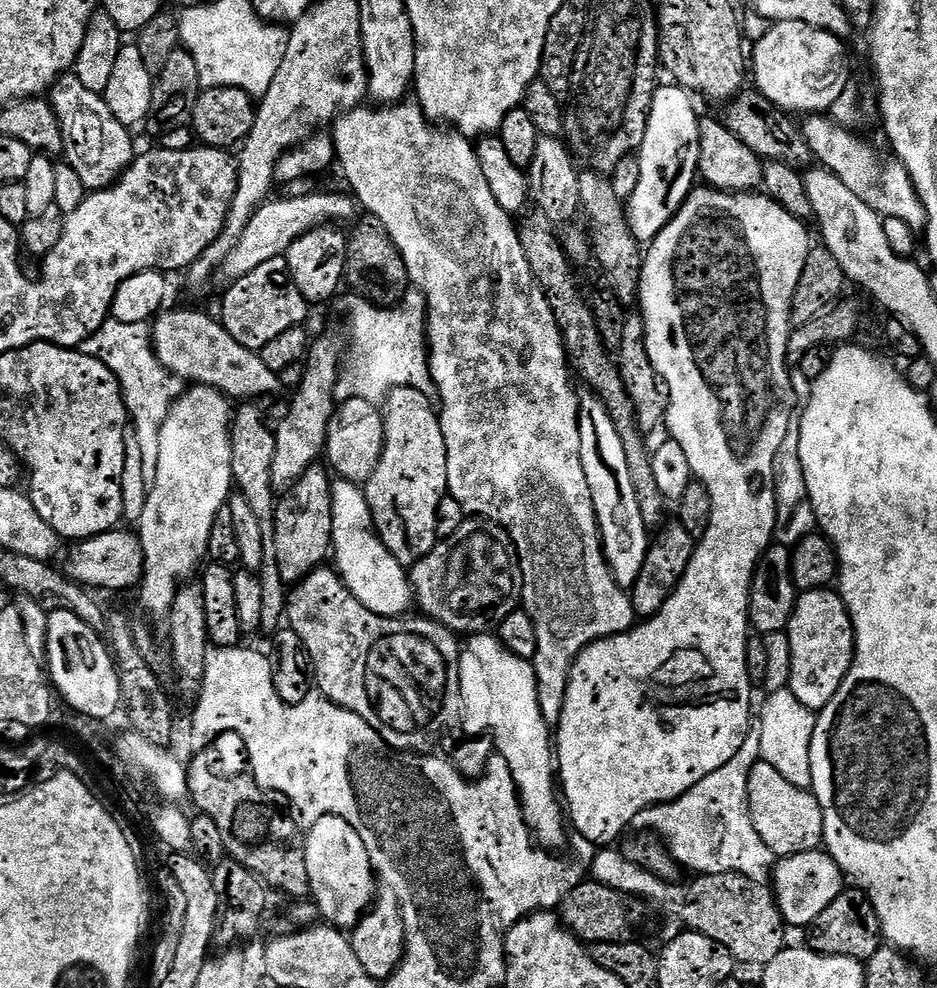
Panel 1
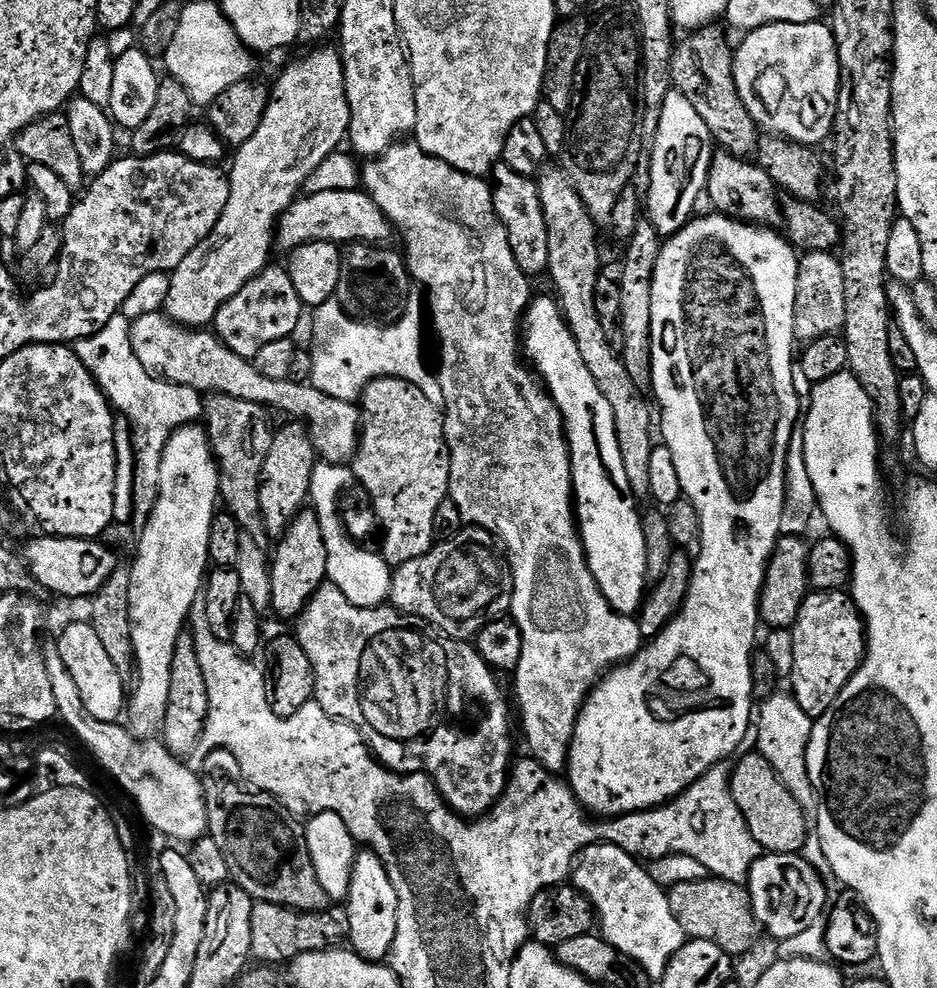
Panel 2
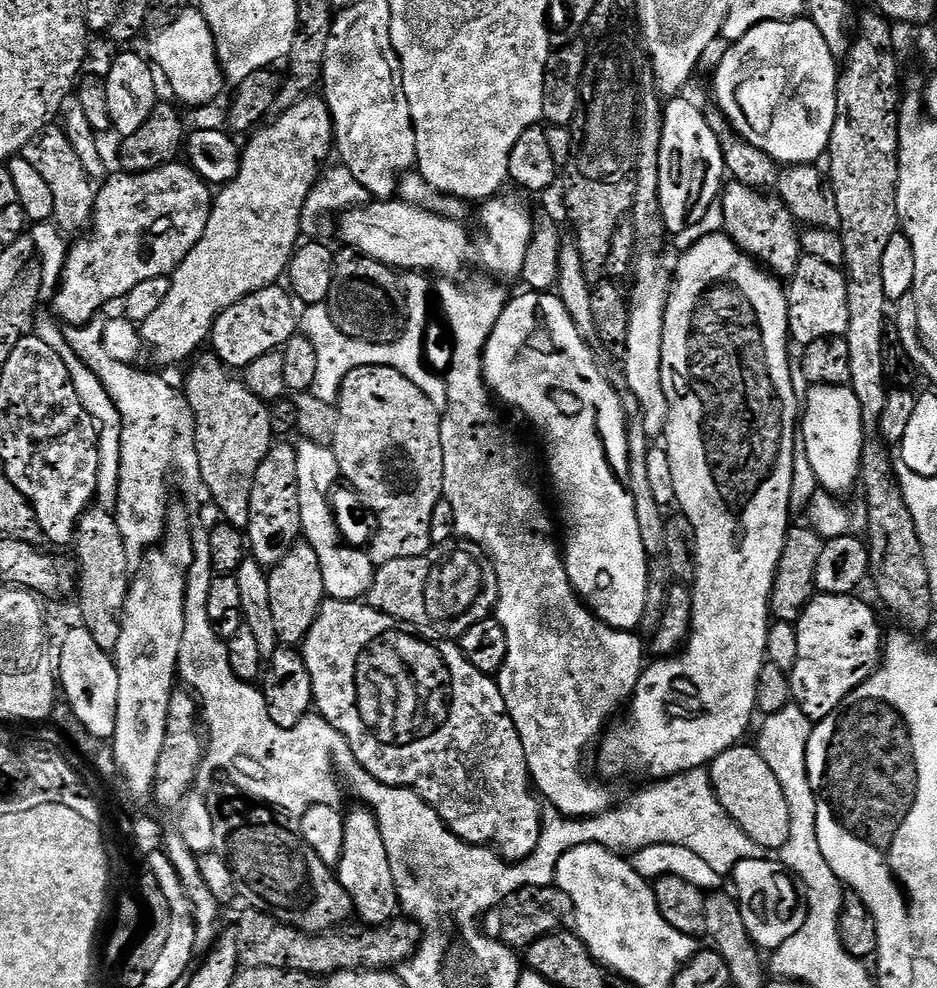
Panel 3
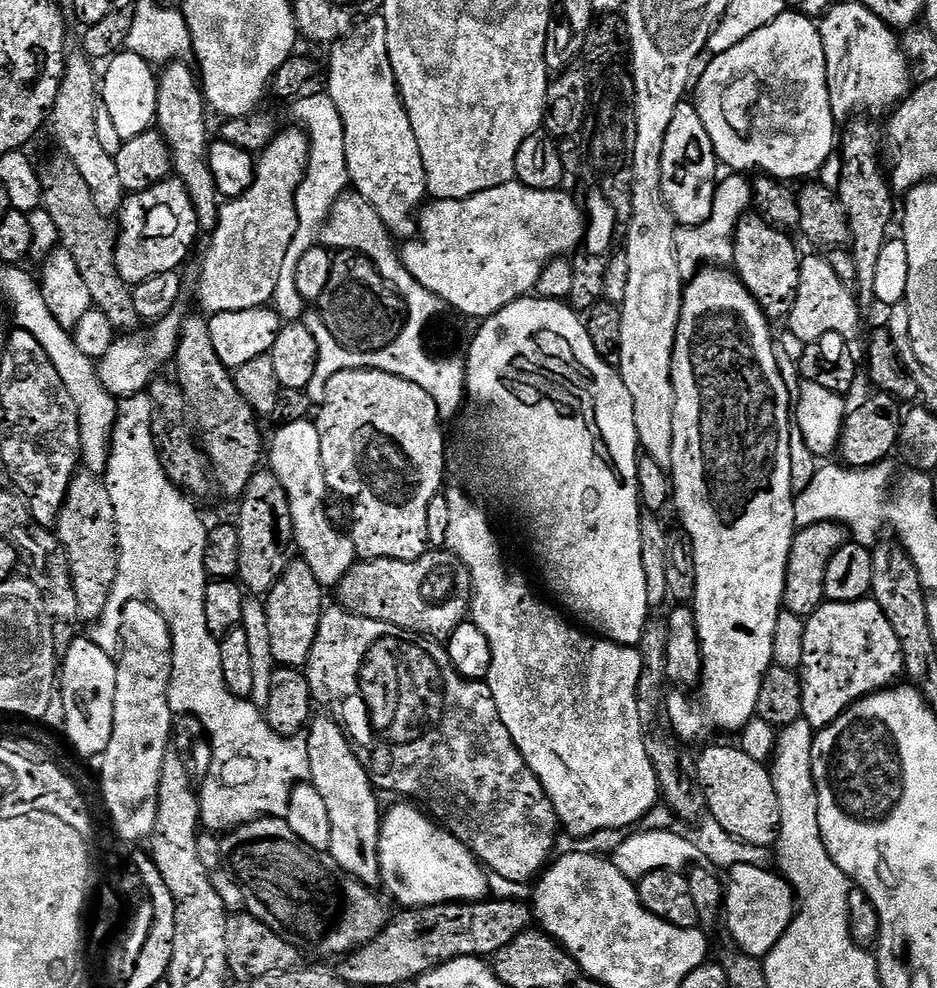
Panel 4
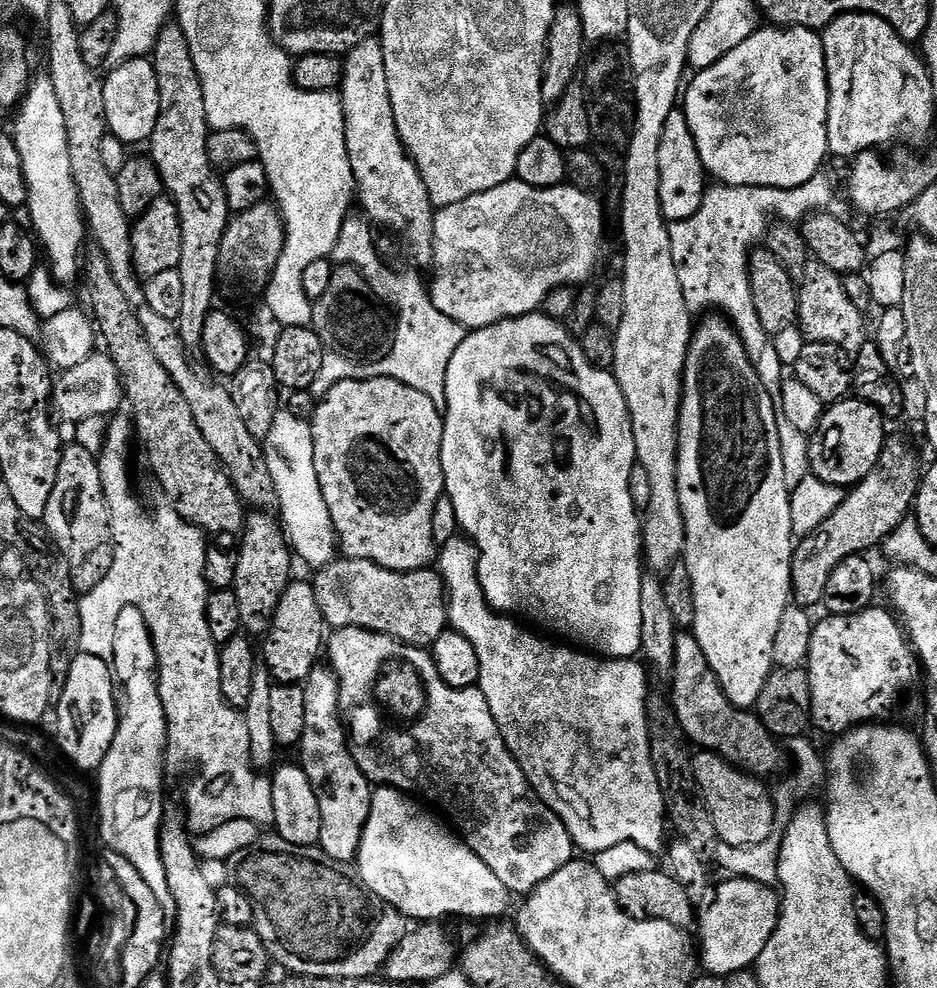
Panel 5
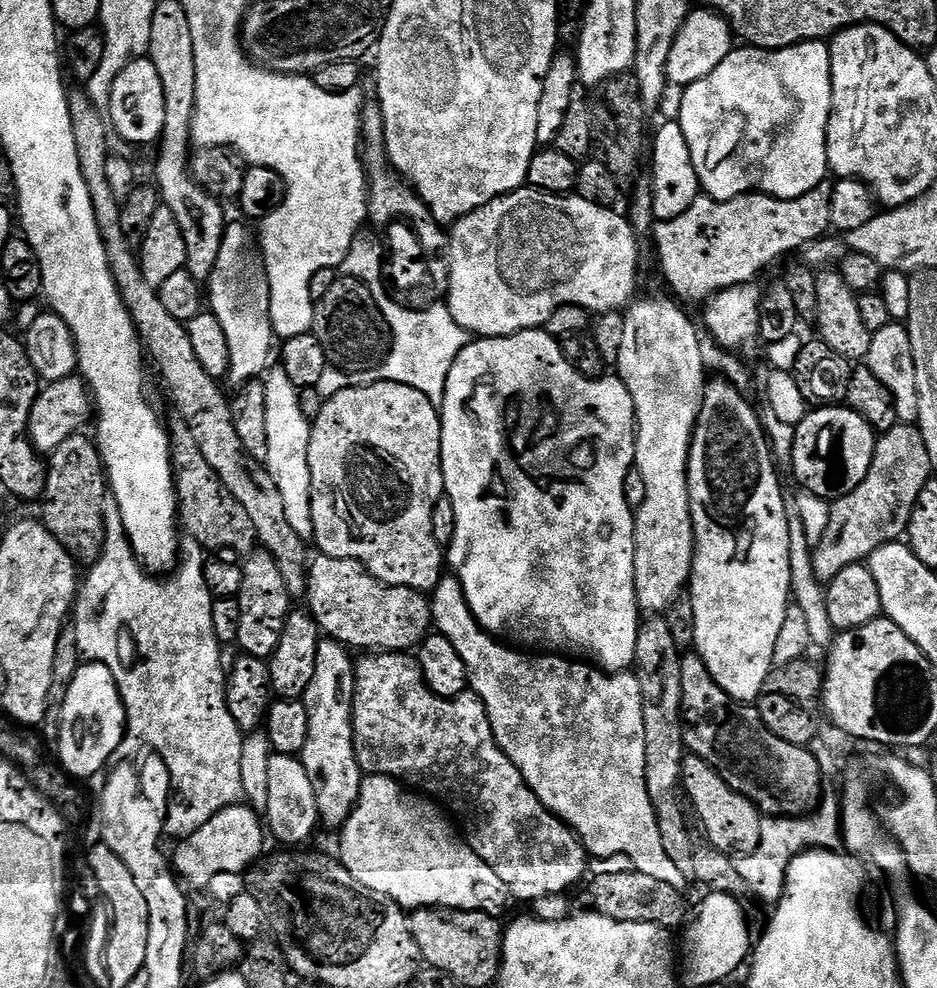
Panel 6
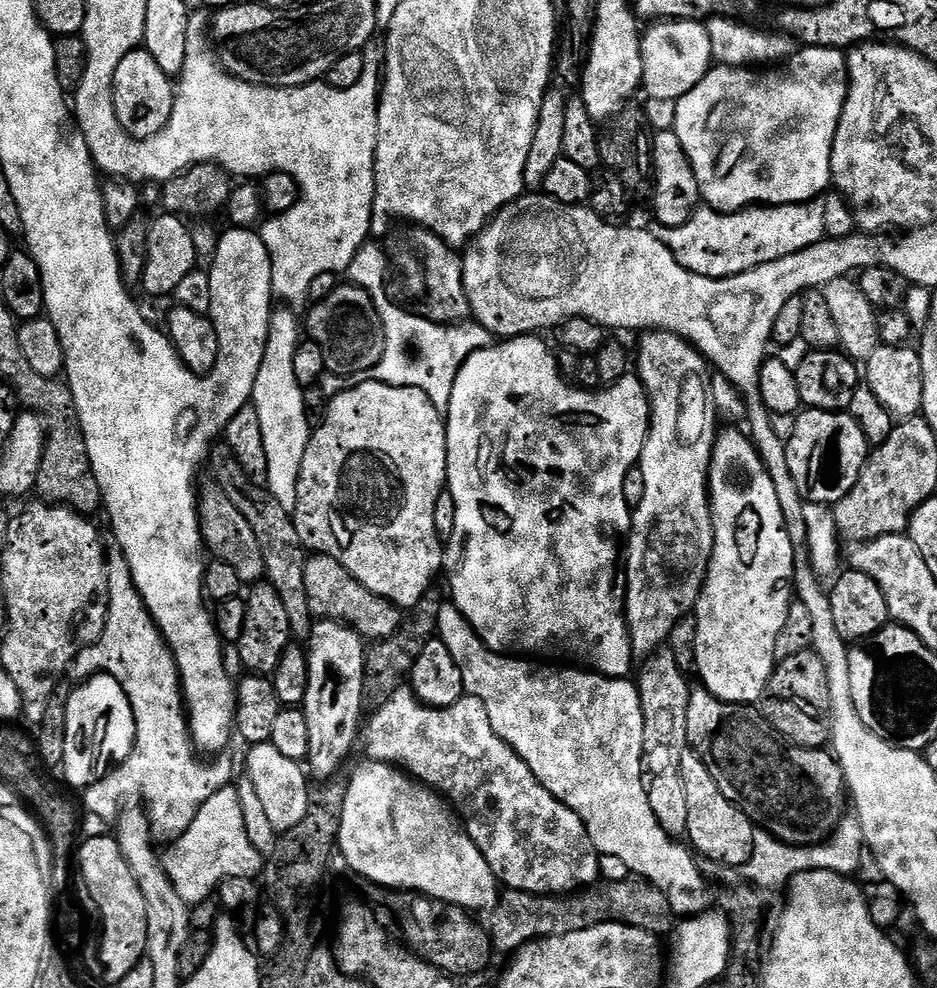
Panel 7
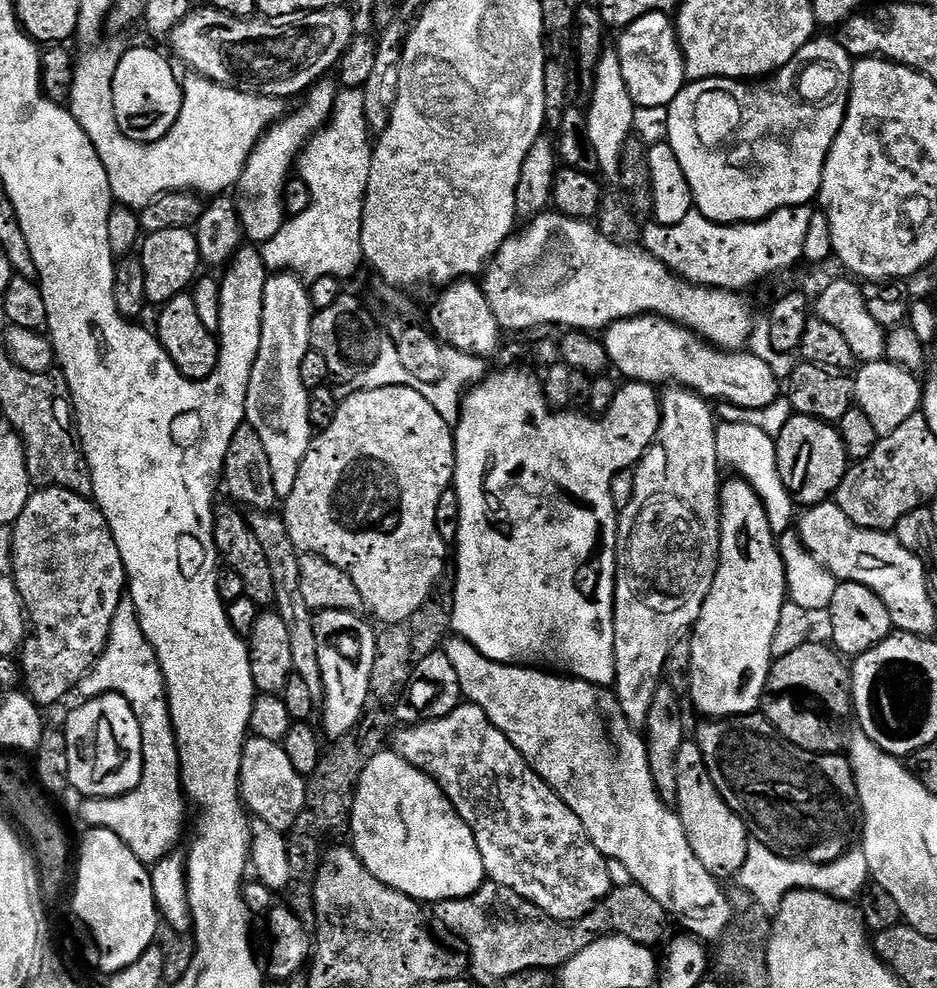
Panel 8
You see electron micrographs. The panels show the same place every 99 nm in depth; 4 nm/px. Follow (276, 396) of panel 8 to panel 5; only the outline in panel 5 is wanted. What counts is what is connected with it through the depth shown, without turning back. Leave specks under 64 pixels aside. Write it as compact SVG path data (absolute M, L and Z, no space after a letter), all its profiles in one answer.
M281 410L277 412L274 426L262 447L266 466L270 466L270 478L274 478L278 516L283 523L287 543L299 559L301 556L306 563L313 564L313 569L319 570L337 559L338 541L326 498L322 498L322 486L318 486L318 470L314 470L312 425Z

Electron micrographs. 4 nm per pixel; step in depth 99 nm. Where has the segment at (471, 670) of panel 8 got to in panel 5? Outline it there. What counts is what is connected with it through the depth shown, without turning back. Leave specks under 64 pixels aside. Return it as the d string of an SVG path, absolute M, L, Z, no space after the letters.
M456 535L453 540L446 542L438 552L438 571L440 577L444 579L445 586L448 587L448 623L451 631L460 632L466 638L470 638L470 644L474 650L478 650L478 662L480 663L480 682L479 689L486 698L490 706L490 714L494 714L494 722L498 722L498 730L506 742L506 746L512 752L520 768L526 774L526 778L536 789L540 800L568 828L568 833L572 836L573 845L580 848L581 853L595 854L608 850L624 841L632 841L644 850L656 854L665 847L664 826L666 828L666 813L664 807L663 792L659 788L658 778L655 776L655 766L651 762L651 744L648 737L648 720L647 720L647 698L650 693L648 686L649 673L645 665L639 659L631 660L613 660L611 658L601 658L596 654L589 654L587 651L579 650L575 652L572 648L559 648L556 644L551 644L548 640L543 640L540 636L535 636L532 632L527 632L520 624L515 624L513 617L508 614L495 612L486 602L484 591L478 578L476 561L478 553L471 540L463 535Z

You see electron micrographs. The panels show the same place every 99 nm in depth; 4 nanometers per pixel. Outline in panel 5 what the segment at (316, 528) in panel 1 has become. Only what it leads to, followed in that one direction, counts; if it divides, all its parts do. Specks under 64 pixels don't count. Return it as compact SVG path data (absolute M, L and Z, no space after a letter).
M296 578L288 583L282 602L278 602L278 610L274 610L272 625L264 642L262 664L268 668L275 683L303 685L321 663L326 648L326 625L318 598L314 598L314 590L307 579Z

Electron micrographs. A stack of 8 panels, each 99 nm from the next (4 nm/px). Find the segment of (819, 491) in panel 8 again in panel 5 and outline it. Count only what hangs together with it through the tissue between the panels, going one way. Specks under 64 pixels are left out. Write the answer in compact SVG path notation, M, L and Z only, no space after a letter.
M859 398L837 400L825 407L820 424L808 441L811 475L843 490L859 484L866 474L870 474L870 470L874 470L884 449L884 420L885 413Z

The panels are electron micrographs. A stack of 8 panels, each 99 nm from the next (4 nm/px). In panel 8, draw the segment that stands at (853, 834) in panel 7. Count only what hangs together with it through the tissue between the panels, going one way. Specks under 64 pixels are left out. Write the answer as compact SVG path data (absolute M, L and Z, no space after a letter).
M757 840L749 841L747 860L738 877L739 885L746 888L757 897L770 896L774 904L780 903L791 891L801 888L814 889L839 900L853 901L857 899L869 885L871 876L866 861L866 854L862 848L852 848L841 855L834 863L806 863L804 860L786 859L784 855L776 852Z

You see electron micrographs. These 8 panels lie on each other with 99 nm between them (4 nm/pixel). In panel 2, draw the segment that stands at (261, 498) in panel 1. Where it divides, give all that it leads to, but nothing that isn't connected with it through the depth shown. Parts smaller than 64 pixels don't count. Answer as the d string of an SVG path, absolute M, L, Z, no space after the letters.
M212 394L204 400L202 420L212 444L212 453L216 456L216 467L220 470L220 500L223 507L238 522L243 535L264 544L266 537L258 506L258 490L262 466L266 462L266 454L270 454L274 435L269 424L269 413L262 404Z

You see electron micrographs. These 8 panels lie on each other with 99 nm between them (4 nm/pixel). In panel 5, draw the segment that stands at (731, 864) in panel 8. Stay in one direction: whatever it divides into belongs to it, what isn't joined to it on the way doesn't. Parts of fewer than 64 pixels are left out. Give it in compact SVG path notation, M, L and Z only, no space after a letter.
M700 750L691 759L694 778L705 796L719 843L734 848L755 848L775 833L775 808L763 779L734 767L716 752Z

